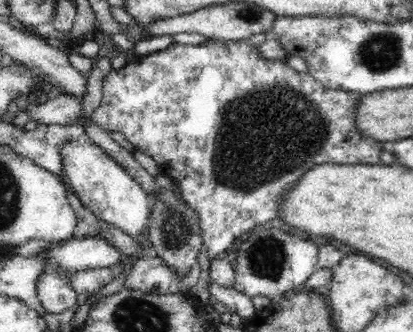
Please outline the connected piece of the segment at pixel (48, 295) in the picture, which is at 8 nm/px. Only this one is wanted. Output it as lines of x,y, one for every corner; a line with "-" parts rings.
88,235
85,238
73,236
72,239
66,241
51,243
47,249
43,248
42,252
46,256
46,267
37,279
37,294
41,306
51,314
65,312
77,302
76,293
73,287
69,285
69,279
67,279
71,272
110,267
121,262
121,251
103,235

